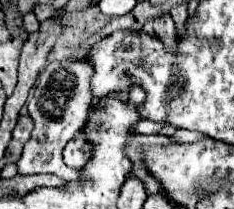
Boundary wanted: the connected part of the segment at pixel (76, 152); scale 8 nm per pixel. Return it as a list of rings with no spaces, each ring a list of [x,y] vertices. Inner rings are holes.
[[[75,135],[63,149],[63,159],[73,169],[81,169],[89,161],[89,157],[91,157],[91,147],[81,135]]]

